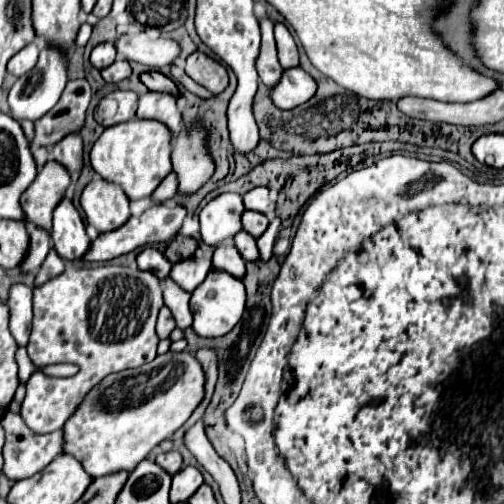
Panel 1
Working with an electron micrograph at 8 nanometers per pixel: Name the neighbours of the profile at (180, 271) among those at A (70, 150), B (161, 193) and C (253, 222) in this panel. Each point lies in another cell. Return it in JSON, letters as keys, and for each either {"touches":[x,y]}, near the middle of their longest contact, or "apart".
{"A":"apart","B":"apart","C":"apart"}

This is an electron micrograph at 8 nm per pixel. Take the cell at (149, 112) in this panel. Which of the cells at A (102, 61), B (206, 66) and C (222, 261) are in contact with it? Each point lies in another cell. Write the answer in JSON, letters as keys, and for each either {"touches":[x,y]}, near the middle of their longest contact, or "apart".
{"A":"apart","B":"apart","C":"apart"}

